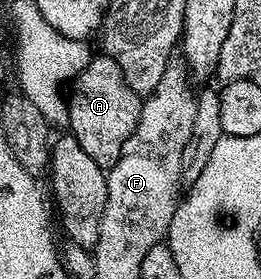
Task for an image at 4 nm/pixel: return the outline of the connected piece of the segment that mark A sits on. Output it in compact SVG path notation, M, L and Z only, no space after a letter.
M100 52L89 57L82 72L71 83L68 99L67 129L82 144L82 149L94 160L94 164L110 168L118 164L126 140L134 132L140 115L141 95L126 84L122 68L108 54Z

